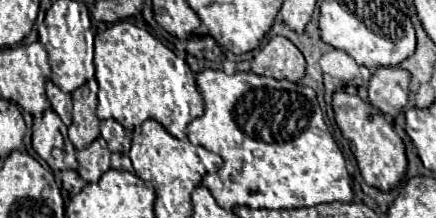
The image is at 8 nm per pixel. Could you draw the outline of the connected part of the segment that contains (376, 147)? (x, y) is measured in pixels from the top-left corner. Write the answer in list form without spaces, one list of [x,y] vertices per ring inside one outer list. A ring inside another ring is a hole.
[[[343,89],[333,93],[331,101],[335,121],[343,133],[343,137],[353,145],[353,155],[357,159],[357,165],[361,169],[361,175],[367,185],[373,185],[381,191],[393,189],[405,175],[407,169],[407,157],[401,137],[393,131],[391,123],[385,121],[385,117],[367,101],[363,101],[359,95],[351,95]]]

